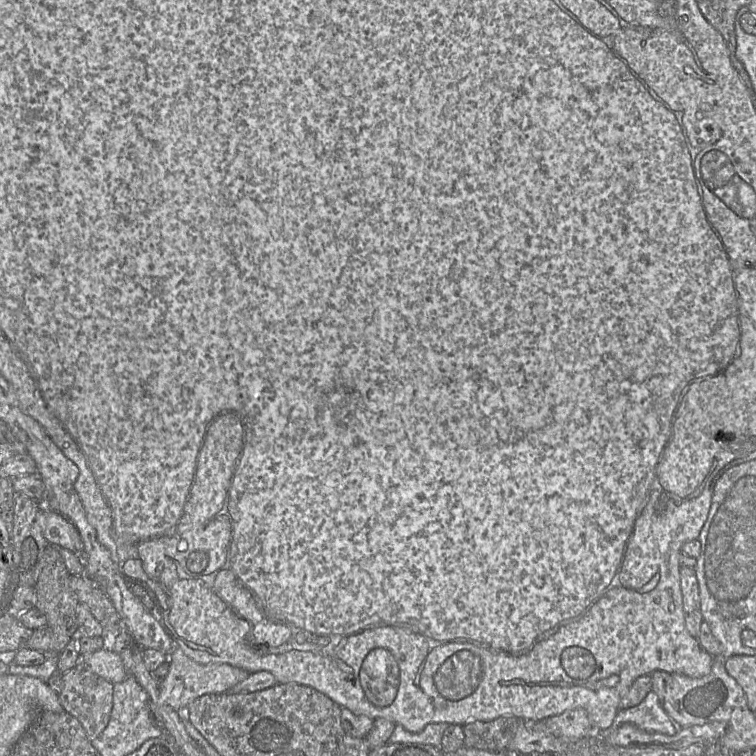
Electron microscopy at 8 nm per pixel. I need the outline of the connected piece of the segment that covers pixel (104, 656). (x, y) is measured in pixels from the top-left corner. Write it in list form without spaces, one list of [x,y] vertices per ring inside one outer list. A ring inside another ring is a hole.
[[[106,648],[81,656],[80,662],[112,684],[122,683],[129,676],[120,655]]]

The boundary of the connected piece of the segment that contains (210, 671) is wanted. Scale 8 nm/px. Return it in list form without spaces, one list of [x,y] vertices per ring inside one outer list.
[[[174,646],[169,654],[170,670],[159,684],[158,705],[170,706],[177,712],[183,712],[197,698],[207,694],[222,694],[229,691],[250,673],[227,663],[200,664],[189,658],[179,646]]]

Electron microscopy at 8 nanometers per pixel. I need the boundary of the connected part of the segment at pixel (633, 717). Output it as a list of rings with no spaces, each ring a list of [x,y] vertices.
[[[650,691],[645,699],[637,706],[620,709],[612,725],[603,730],[595,731],[598,737],[608,737],[623,723],[631,723],[638,728],[650,732],[673,736],[677,733],[678,725],[668,716],[655,692]]]

